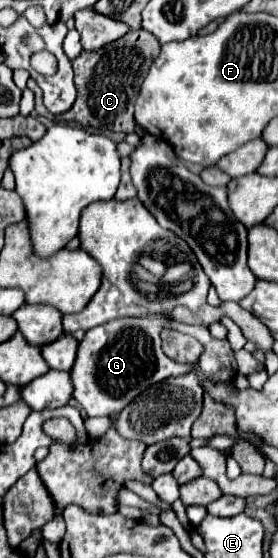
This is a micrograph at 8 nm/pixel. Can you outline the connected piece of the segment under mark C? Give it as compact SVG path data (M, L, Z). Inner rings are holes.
M145 29L129 31L119 41L105 45L97 51L81 51L73 61L73 79L77 87L77 99L73 107L63 115L51 115L41 99L41 89L33 79L27 81L27 87L35 93L35 109L39 115L55 121L55 123L79 123L83 127L95 127L95 129L111 129L111 131L123 131L133 133L135 131L135 119L133 119L133 105L139 93L139 85L143 83L143 77L147 75L147 69L151 67L153 59L159 55L159 41L155 35L147 33Z

